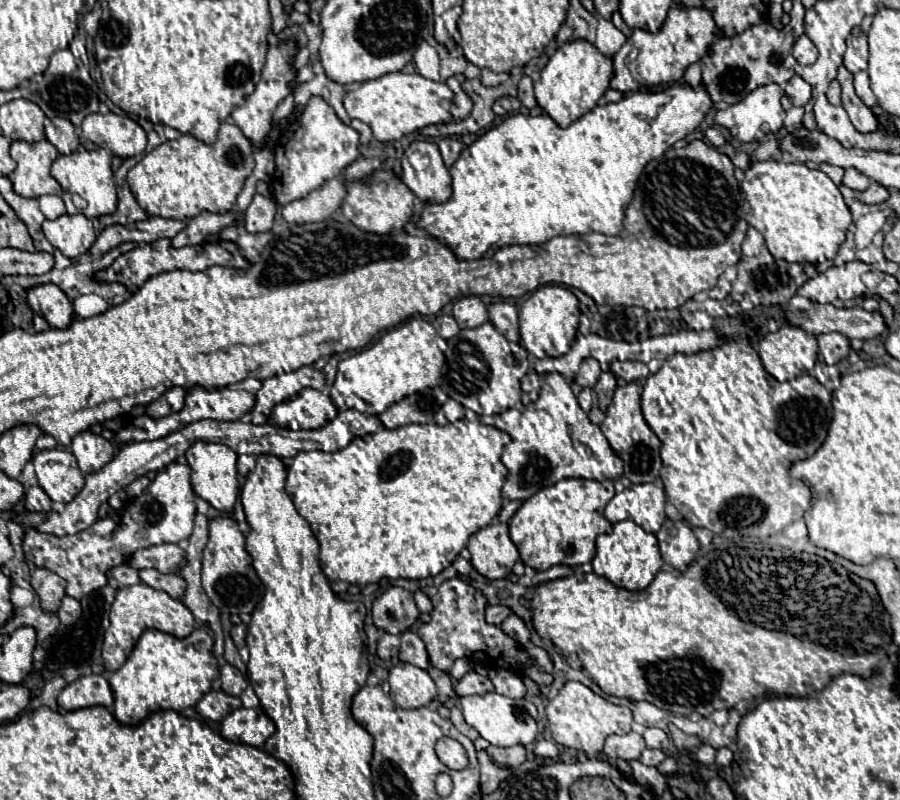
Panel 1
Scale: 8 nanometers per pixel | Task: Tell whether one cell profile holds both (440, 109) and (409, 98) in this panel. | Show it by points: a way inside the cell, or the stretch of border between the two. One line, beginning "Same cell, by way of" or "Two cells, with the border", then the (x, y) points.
Same cell, by way of (423, 102)

